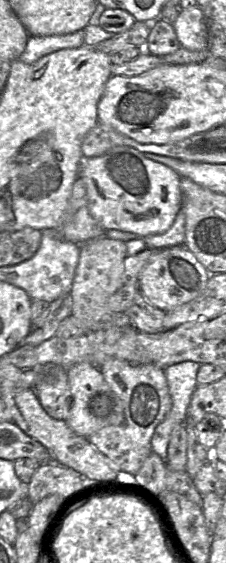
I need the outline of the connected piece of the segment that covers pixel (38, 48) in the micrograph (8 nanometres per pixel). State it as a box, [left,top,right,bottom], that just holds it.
[18,30,85,64]

